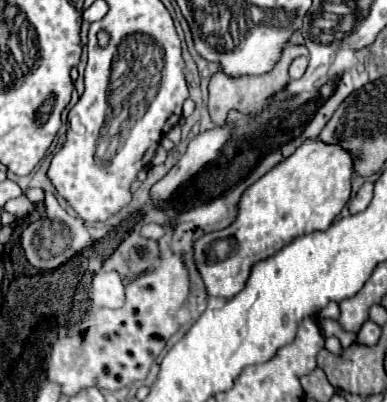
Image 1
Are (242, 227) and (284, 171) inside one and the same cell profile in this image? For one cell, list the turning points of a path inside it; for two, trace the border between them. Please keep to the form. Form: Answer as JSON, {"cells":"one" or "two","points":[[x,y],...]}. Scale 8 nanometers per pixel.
{"cells":"one","points":[[275,199]]}

